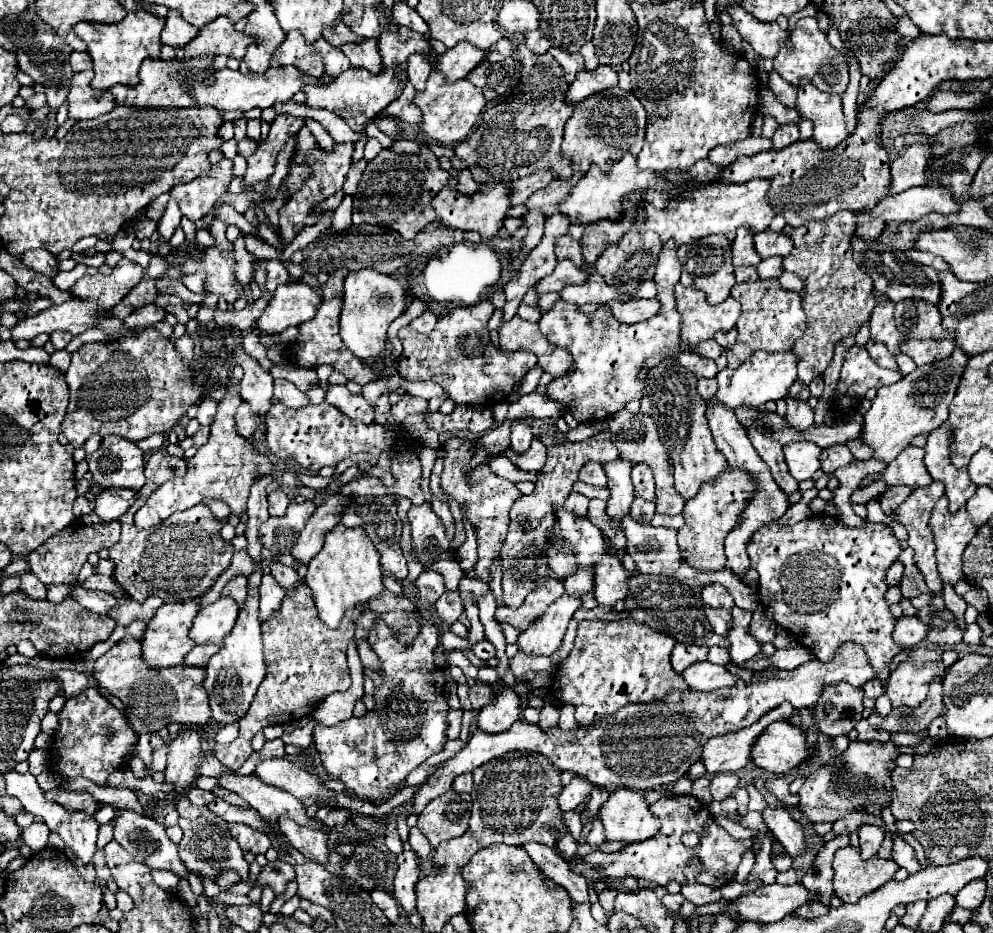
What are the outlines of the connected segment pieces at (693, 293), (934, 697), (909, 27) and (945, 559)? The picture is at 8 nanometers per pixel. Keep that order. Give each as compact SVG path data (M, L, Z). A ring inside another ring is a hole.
M675 286L675 302L681 314L681 340L687 346L697 346L703 340L715 338L717 332L727 332L739 318L739 302L727 298L715 306L705 302L705 294L697 288Z
M937 678L937 682L933 682L925 702L921 706L917 706L917 710L913 708L893 708L881 722L879 730L885 730L889 734L897 734L897 732L927 732L931 720L935 720L939 716L943 708L941 702L941 678Z
M899 18L897 30L901 32L901 36L907 36L907 38L919 38L921 36L921 30L917 30L917 26L909 18Z
M945 496L937 500L931 512L931 530L937 544L935 558L939 576L943 584L955 586L963 580L963 552L977 530L973 530L973 524L963 508L957 514L949 514Z

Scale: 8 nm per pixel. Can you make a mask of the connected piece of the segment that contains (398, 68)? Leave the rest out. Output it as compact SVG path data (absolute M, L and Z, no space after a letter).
M401 28L397 34L391 32L383 32L383 38L379 38L379 52L383 56L383 72L373 76L367 70L361 68L349 68L347 72L339 74L337 78L333 78L329 84L325 86L317 86L317 84L307 84L303 86L303 94L307 96L307 102L311 108L325 108L331 110L333 114L341 116L347 120L347 124L355 130L355 132L363 132L367 122L379 114L389 102L393 102L393 98L397 98L397 94L401 94L403 84L407 82L407 74L405 74L405 62L411 54L415 52L425 52L429 54L429 60L435 62L435 54L431 54L429 44L423 40L421 34L413 32L413 30L405 30Z

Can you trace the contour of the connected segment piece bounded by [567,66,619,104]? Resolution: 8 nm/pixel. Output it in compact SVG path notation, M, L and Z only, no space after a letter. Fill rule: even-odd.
M599 66L597 70L589 72L589 70L583 70L581 74L577 74L575 82L569 86L569 92L567 92L567 102L581 102L583 98L589 98L593 94L599 94L607 88L613 88L617 86L619 78L617 78L617 72L609 66Z

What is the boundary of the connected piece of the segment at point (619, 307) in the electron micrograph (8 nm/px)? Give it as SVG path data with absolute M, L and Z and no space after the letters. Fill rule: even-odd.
M655 298L653 300L629 300L629 302L611 300L609 306L613 310L613 316L623 324L635 324L635 322L647 320L659 310L659 302Z

